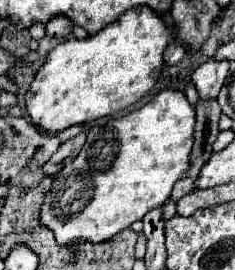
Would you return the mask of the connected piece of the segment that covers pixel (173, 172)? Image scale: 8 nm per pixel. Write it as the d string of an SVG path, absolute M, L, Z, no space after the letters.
M176 89L160 91L150 103L146 103L146 105L140 107L138 111L132 111L132 113L120 117L120 119L110 119L110 121L106 121L106 123L102 123L102 125L92 127L92 129L88 131L88 139L86 139L82 151L78 153L78 157L72 159L68 165L64 165L64 169L54 177L52 189L50 189L50 193L46 193L46 199L44 199L44 205L42 205L42 211L40 211L40 221L54 231L56 241L58 241L60 245L72 243L74 239L84 239L84 241L92 241L92 243L100 243L100 241L112 239L116 233L120 233L122 229L130 227L134 221L142 219L150 209L164 205L166 199L170 197L172 187L176 185L176 181L182 179L182 177L190 171L190 153L192 153L192 147L194 147L194 127L196 127L196 111L194 111L194 107L190 105L190 101L186 99L184 91L176 91Z

